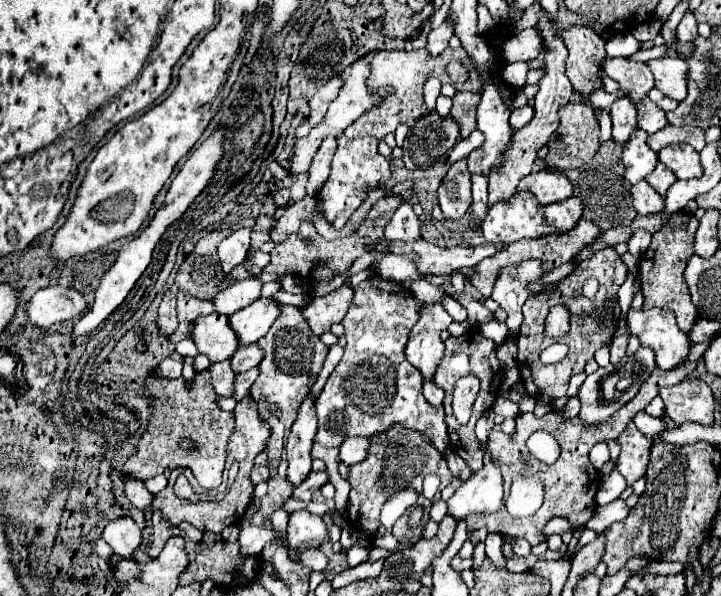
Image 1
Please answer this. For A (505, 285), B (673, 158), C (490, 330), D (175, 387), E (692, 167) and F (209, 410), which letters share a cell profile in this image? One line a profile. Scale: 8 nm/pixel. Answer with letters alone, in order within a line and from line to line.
A
B E
C
D F

